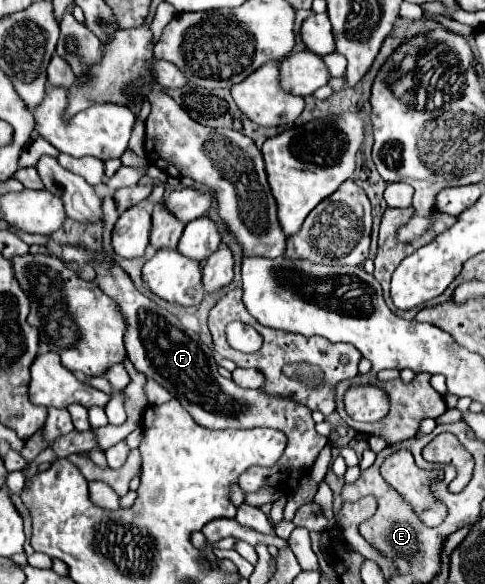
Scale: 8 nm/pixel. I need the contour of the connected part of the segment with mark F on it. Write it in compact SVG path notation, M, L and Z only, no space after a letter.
M104 197L102 201L104 211L104 235L102 235L102 263L94 265L96 271L96 283L98 287L114 299L114 303L120 307L120 313L126 321L126 351L134 367L142 373L146 373L148 379L158 381L164 389L168 389L198 421L200 425L206 425L210 429L226 429L226 427L272 427L280 429L288 437L286 451L282 453L276 467L250 467L240 477L240 489L244 493L258 491L266 485L276 485L284 489L286 493L292 493L300 481L294 481L294 475L302 479L312 467L320 453L320 449L328 443L328 437L322 437L314 429L312 411L306 409L306 405L300 405L288 397L270 395L262 389L242 389L232 379L224 379L218 373L218 365L214 361L214 353L210 347L202 343L198 333L186 329L172 313L164 311L162 307L154 305L152 301L142 295L134 283L130 281L128 273L114 261L112 247L110 247L110 231L118 219L118 209L114 205L112 197Z

